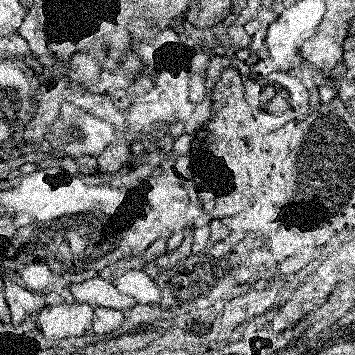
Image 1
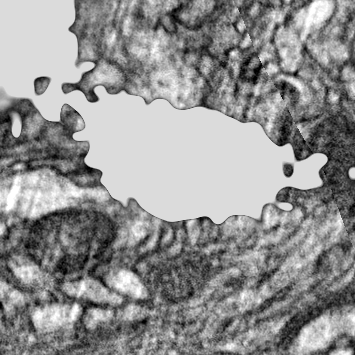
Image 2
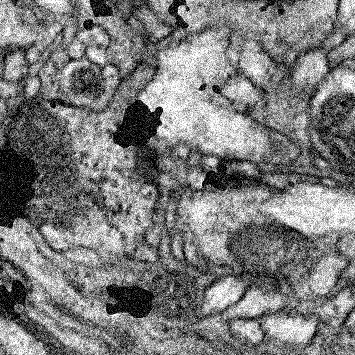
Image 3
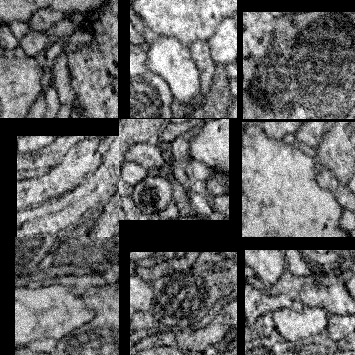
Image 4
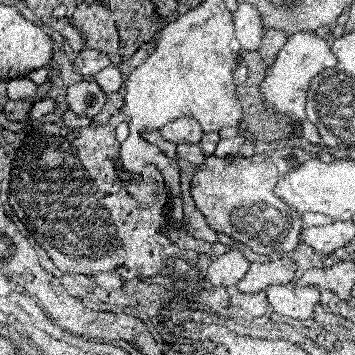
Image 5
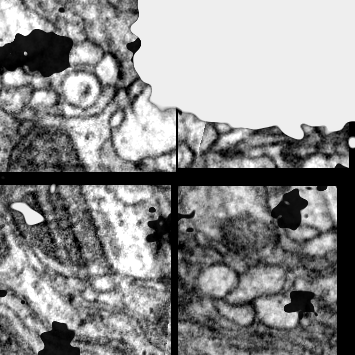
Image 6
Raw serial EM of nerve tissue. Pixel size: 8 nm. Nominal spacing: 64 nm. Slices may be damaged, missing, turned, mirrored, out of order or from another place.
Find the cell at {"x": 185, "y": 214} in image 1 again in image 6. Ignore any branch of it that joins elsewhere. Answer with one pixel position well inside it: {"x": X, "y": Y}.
{"x": 232, "y": 210}

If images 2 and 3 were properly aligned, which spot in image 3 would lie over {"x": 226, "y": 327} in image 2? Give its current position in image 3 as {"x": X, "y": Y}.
{"x": 118, "y": 343}

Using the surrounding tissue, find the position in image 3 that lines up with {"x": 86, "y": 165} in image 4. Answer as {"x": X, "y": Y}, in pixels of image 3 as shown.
{"x": 42, "y": 281}

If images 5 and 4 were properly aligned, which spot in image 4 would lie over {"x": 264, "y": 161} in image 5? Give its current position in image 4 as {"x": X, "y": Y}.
{"x": 97, "y": 286}

